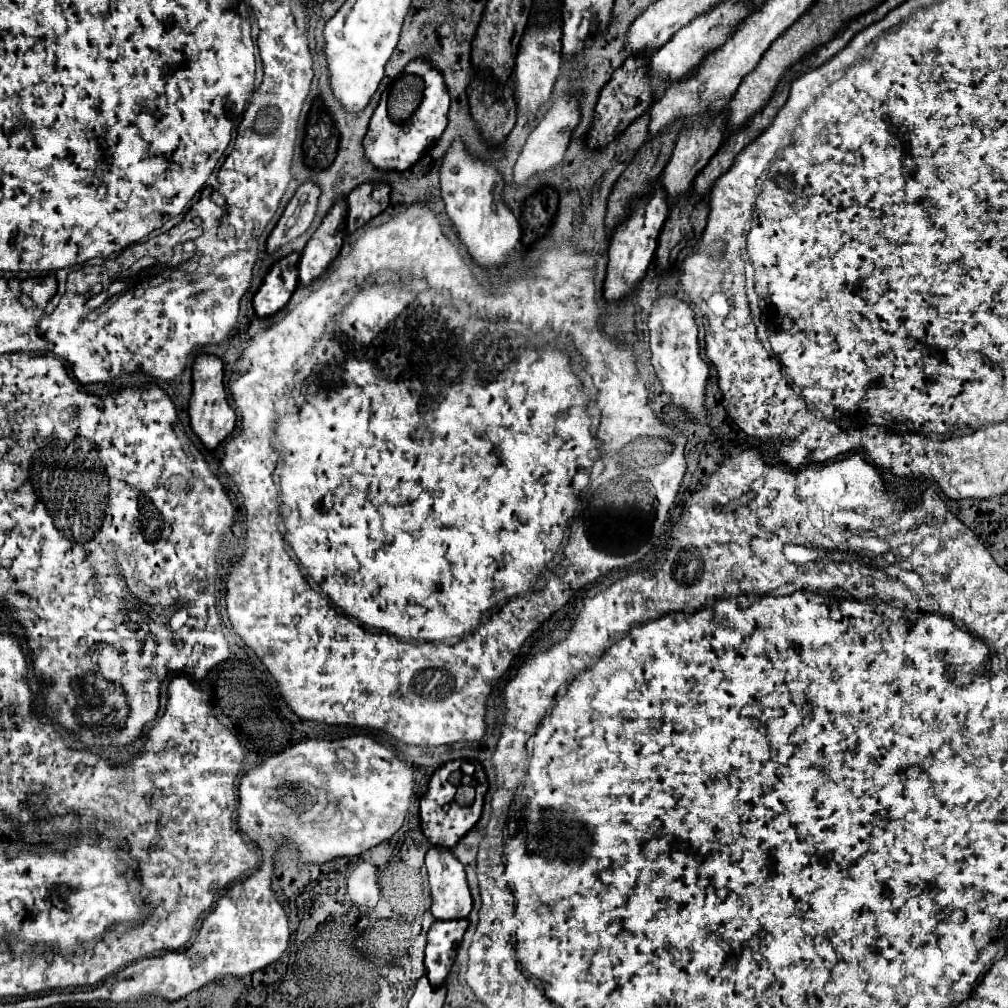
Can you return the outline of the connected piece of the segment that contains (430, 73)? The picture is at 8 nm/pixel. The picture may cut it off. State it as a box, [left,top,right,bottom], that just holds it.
[364,61,450,171]

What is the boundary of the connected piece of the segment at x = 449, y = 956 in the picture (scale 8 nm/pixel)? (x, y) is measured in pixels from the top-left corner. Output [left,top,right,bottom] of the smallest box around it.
[426,919,468,985]

